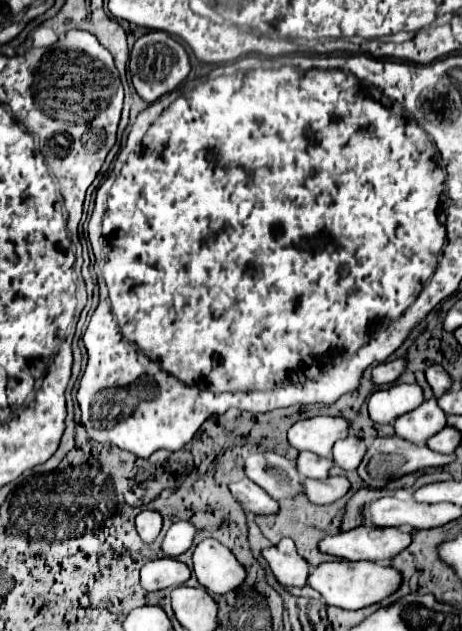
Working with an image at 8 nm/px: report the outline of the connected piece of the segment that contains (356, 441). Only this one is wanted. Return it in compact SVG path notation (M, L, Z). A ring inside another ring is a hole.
M349 435L349 437L345 437L345 439L341 439L341 441L337 441L333 445L335 465L339 465L345 471L357 469L359 463L361 463L361 459L363 459L363 455L365 455L365 451L367 451L365 443L359 437Z

